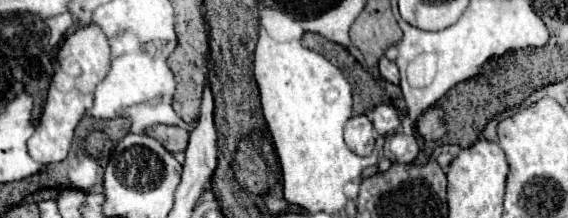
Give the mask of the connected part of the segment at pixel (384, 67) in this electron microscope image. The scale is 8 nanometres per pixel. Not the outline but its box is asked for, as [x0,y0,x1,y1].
[380,57,400,85]

